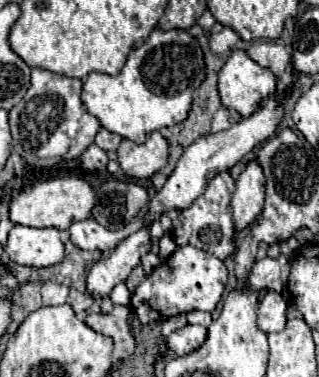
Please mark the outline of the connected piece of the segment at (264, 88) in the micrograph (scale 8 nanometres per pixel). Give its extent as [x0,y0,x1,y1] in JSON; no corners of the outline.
[218,49,276,117]

